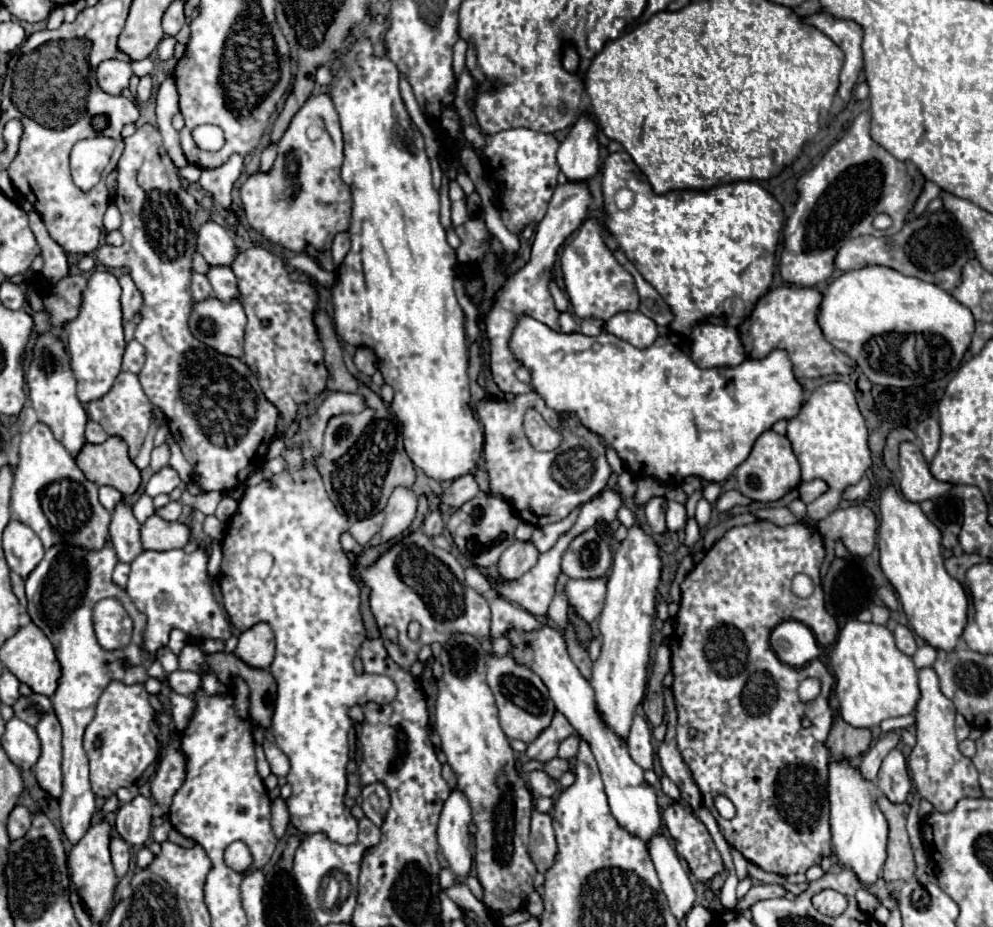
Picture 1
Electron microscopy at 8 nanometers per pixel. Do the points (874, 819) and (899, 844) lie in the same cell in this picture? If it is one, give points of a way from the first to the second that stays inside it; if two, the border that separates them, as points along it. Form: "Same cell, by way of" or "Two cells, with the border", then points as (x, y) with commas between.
Two cells, with the border (880, 794), (877, 799), (877, 805), (881, 808), (888, 823), (888, 855), (881, 875)

